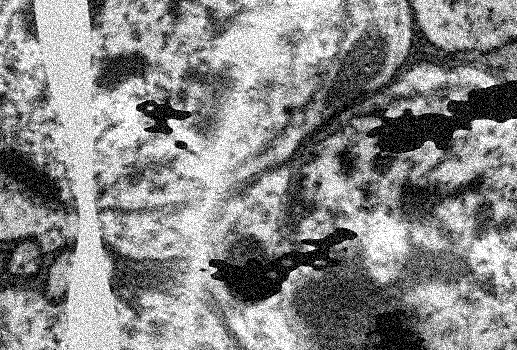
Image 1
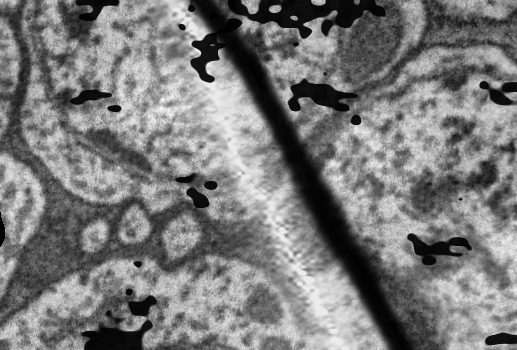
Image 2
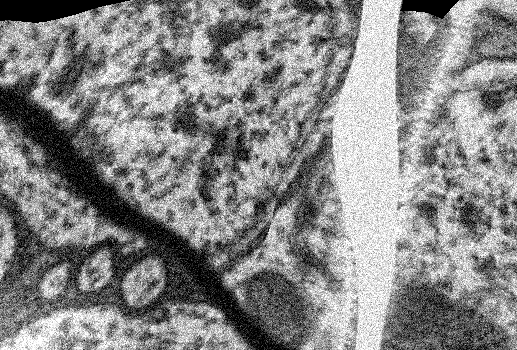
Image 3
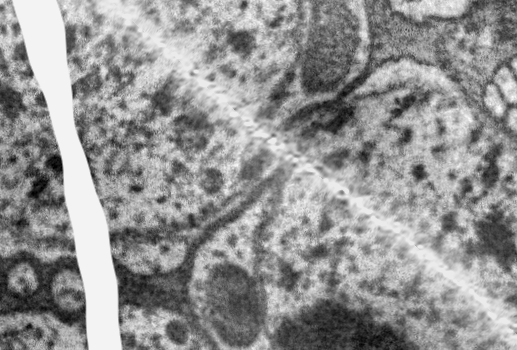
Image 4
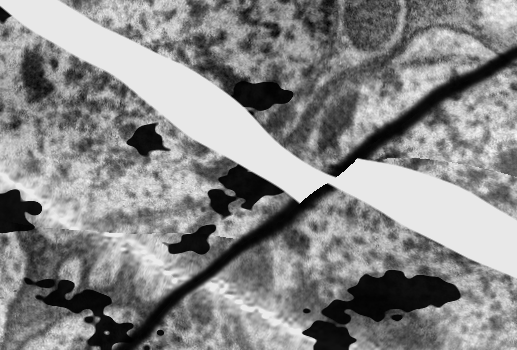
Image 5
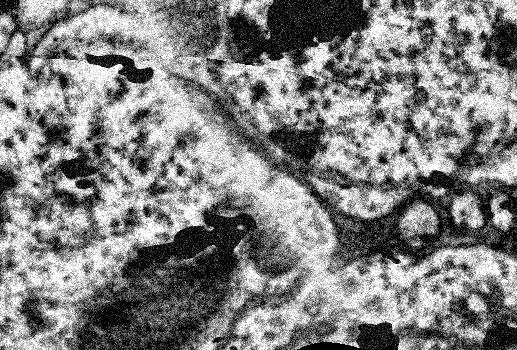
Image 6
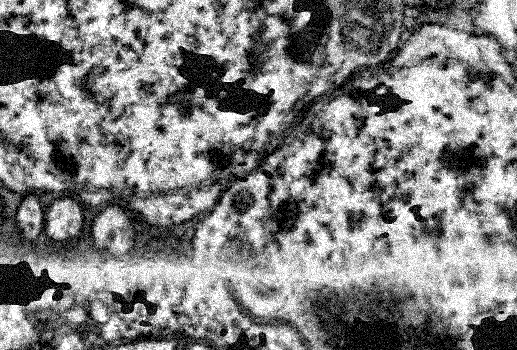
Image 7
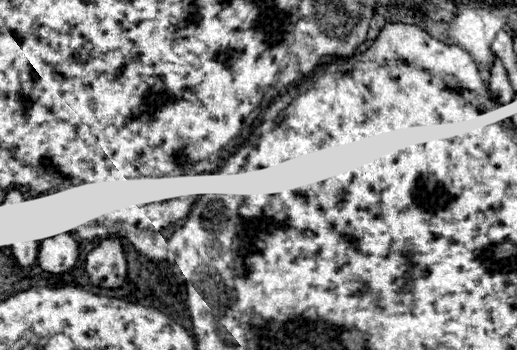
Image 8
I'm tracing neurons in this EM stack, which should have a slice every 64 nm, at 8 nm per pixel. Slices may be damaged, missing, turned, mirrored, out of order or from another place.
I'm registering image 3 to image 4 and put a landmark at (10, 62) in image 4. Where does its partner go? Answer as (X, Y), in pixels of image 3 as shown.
(41, 96)

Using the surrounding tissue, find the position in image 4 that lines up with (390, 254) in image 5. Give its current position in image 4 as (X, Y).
(382, 279)

